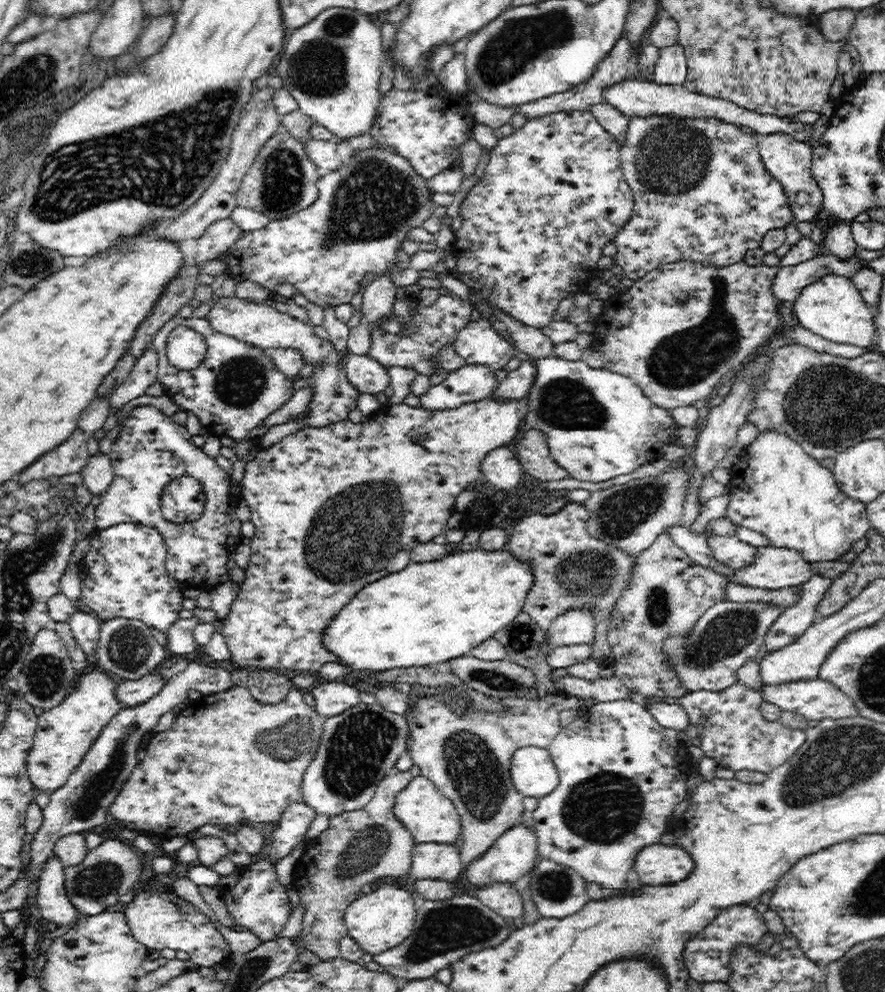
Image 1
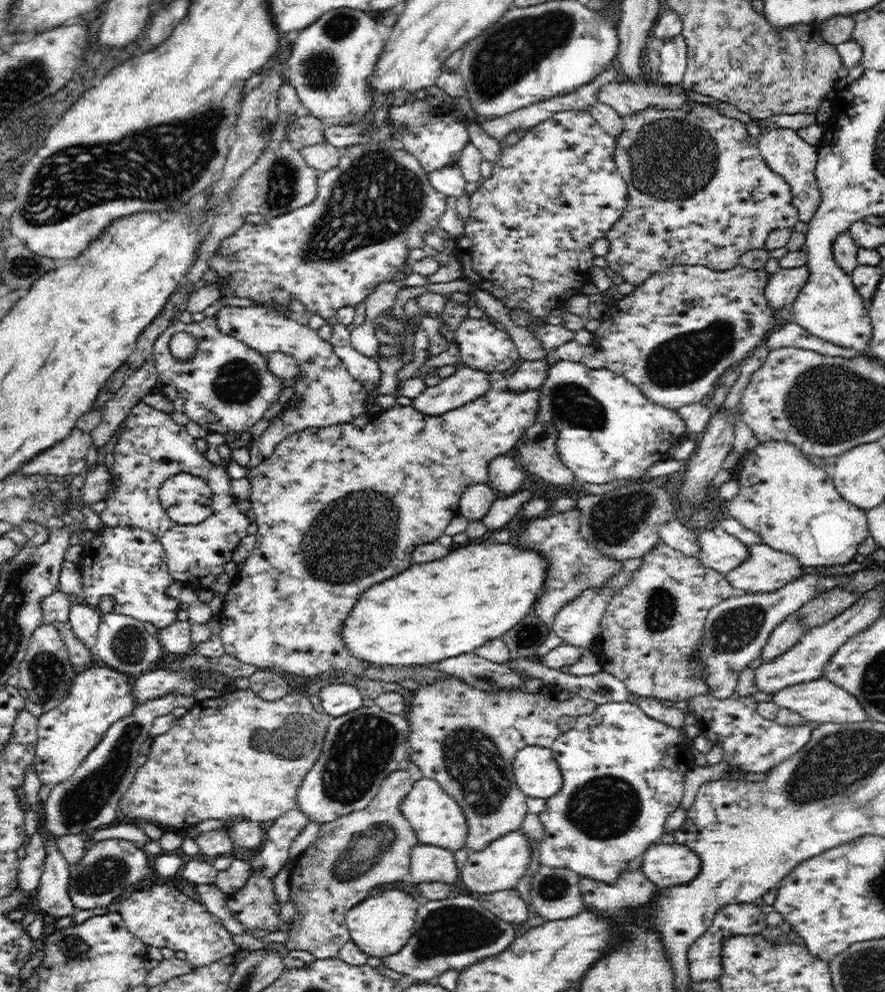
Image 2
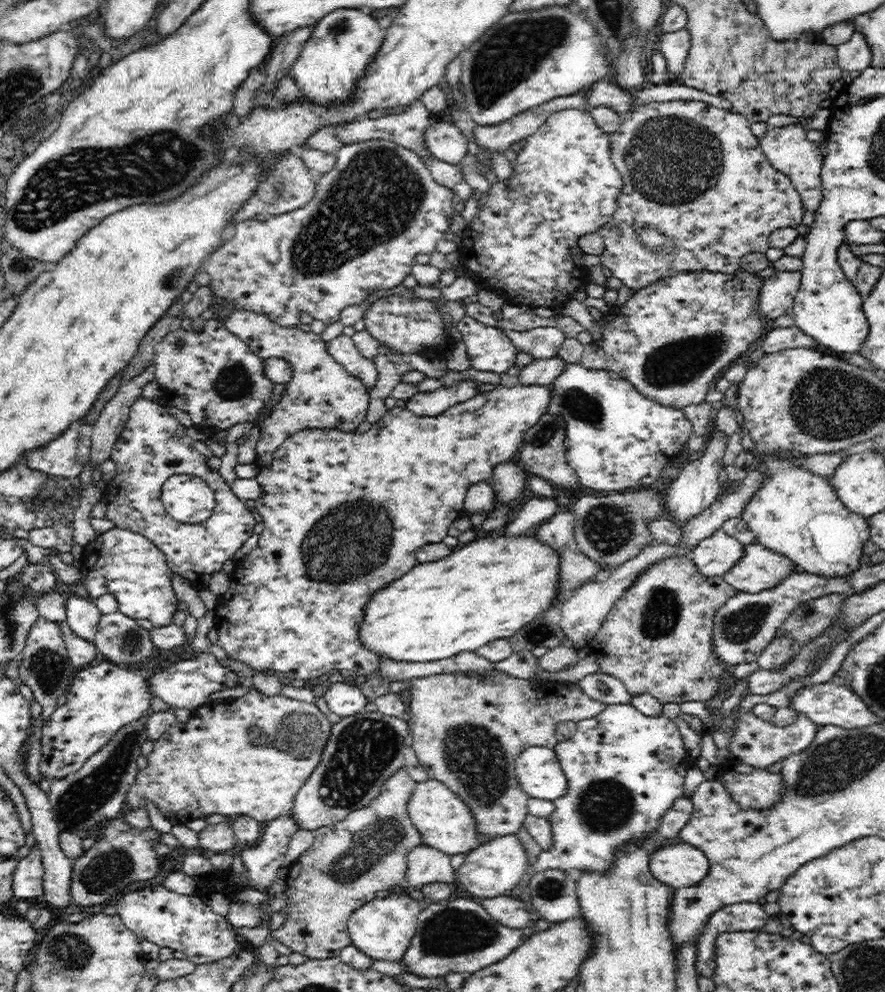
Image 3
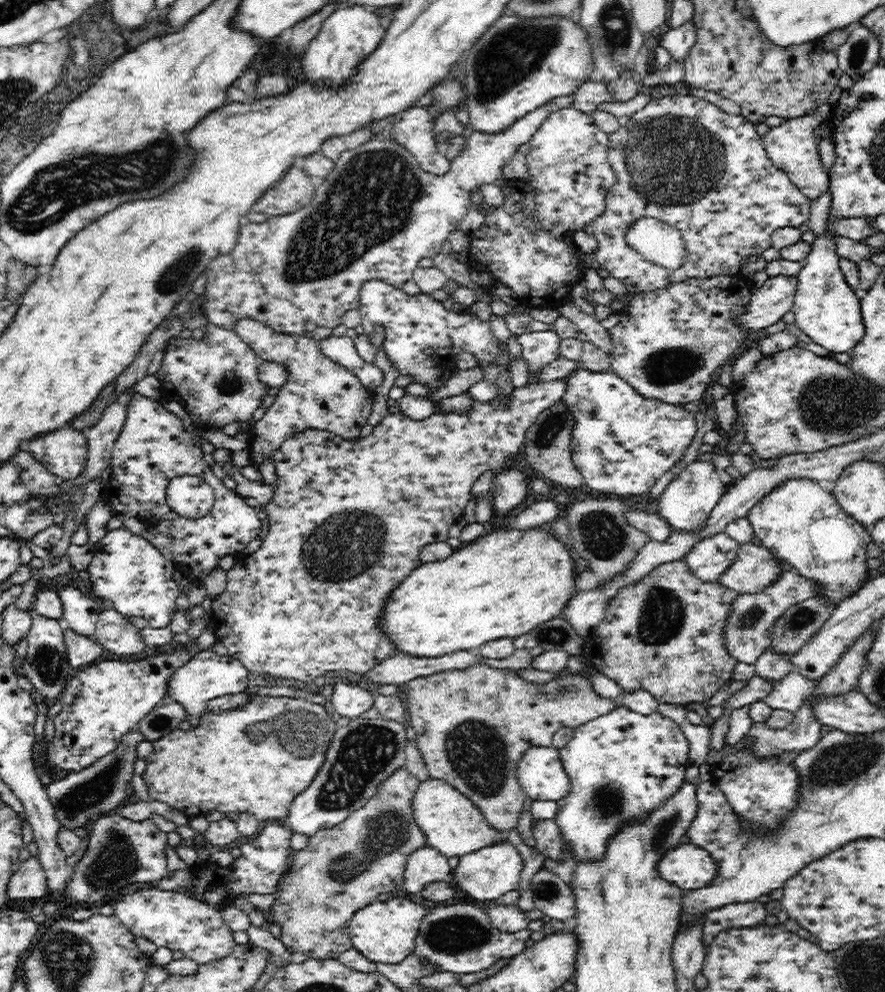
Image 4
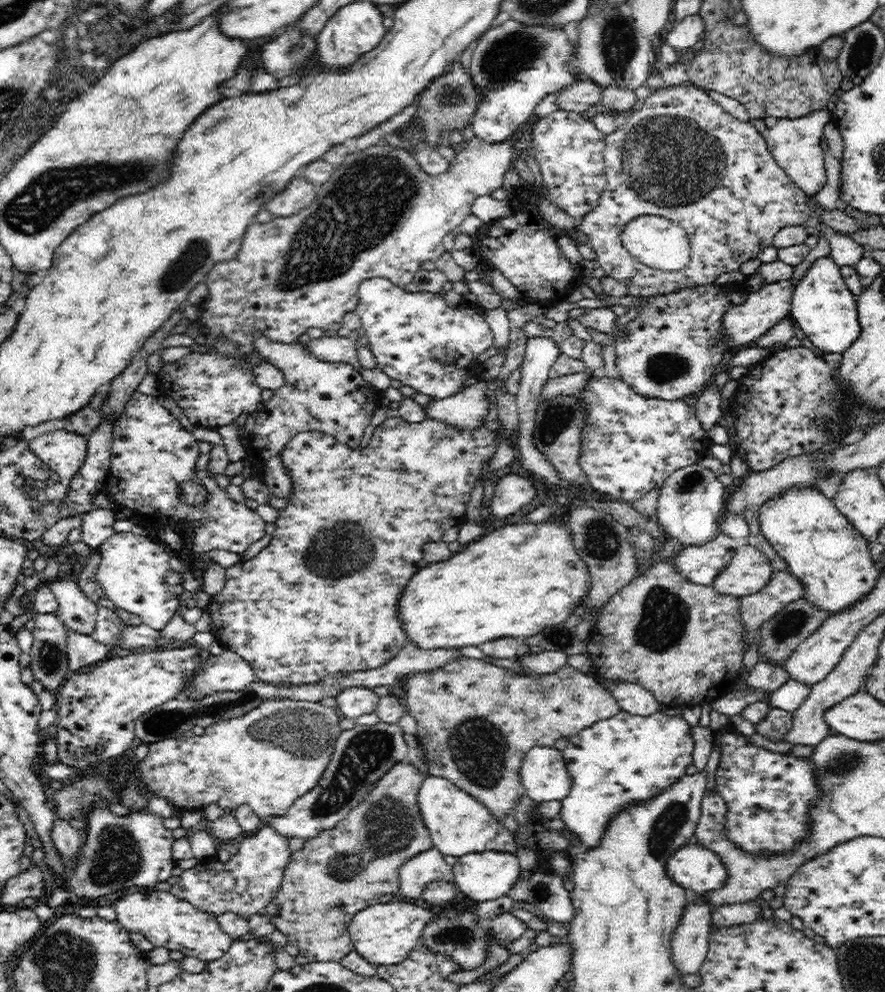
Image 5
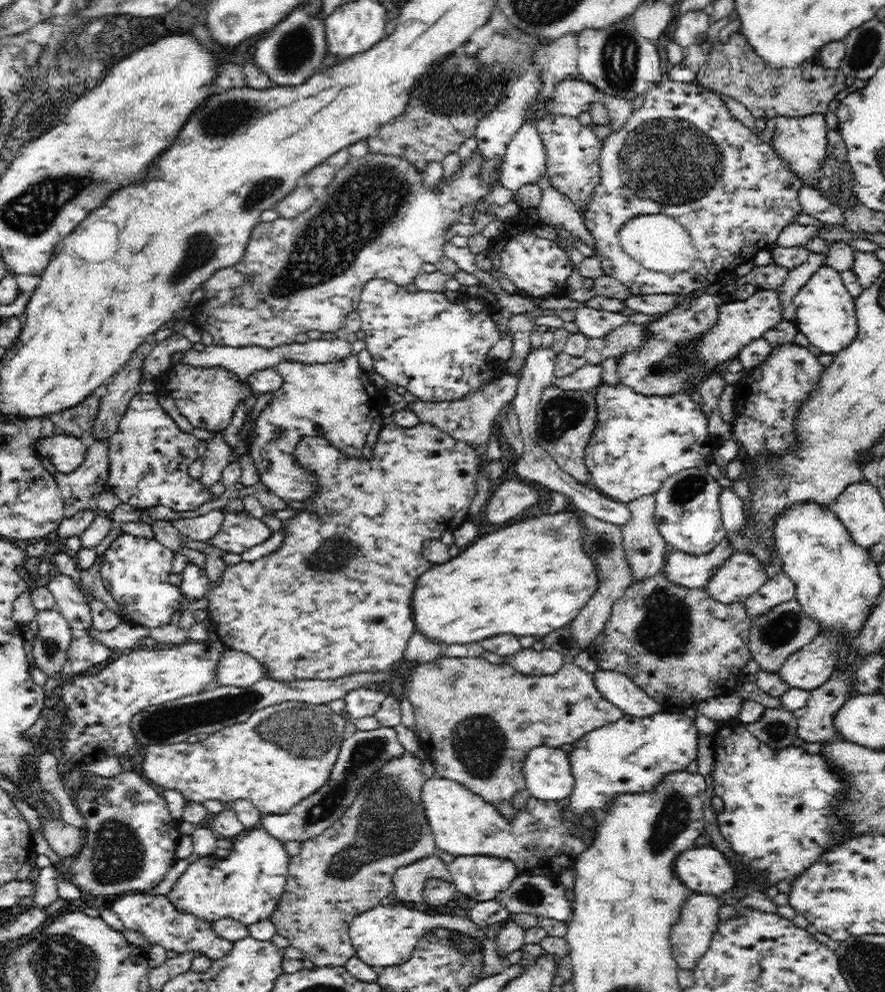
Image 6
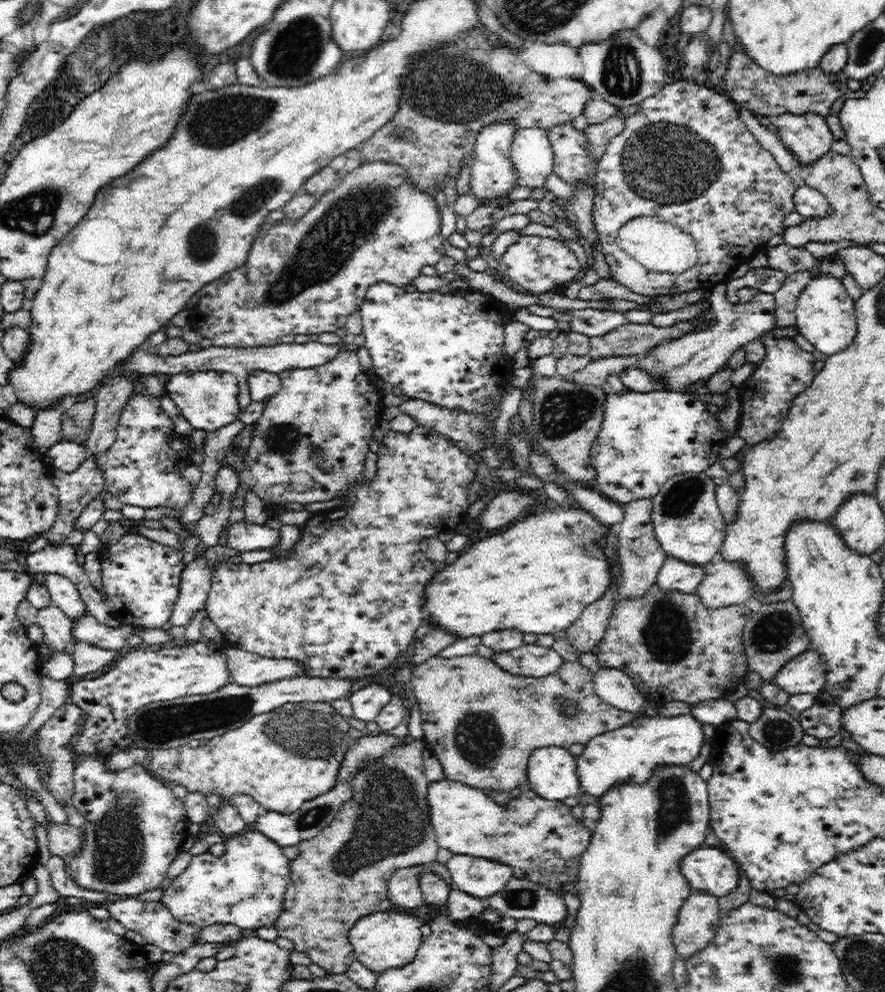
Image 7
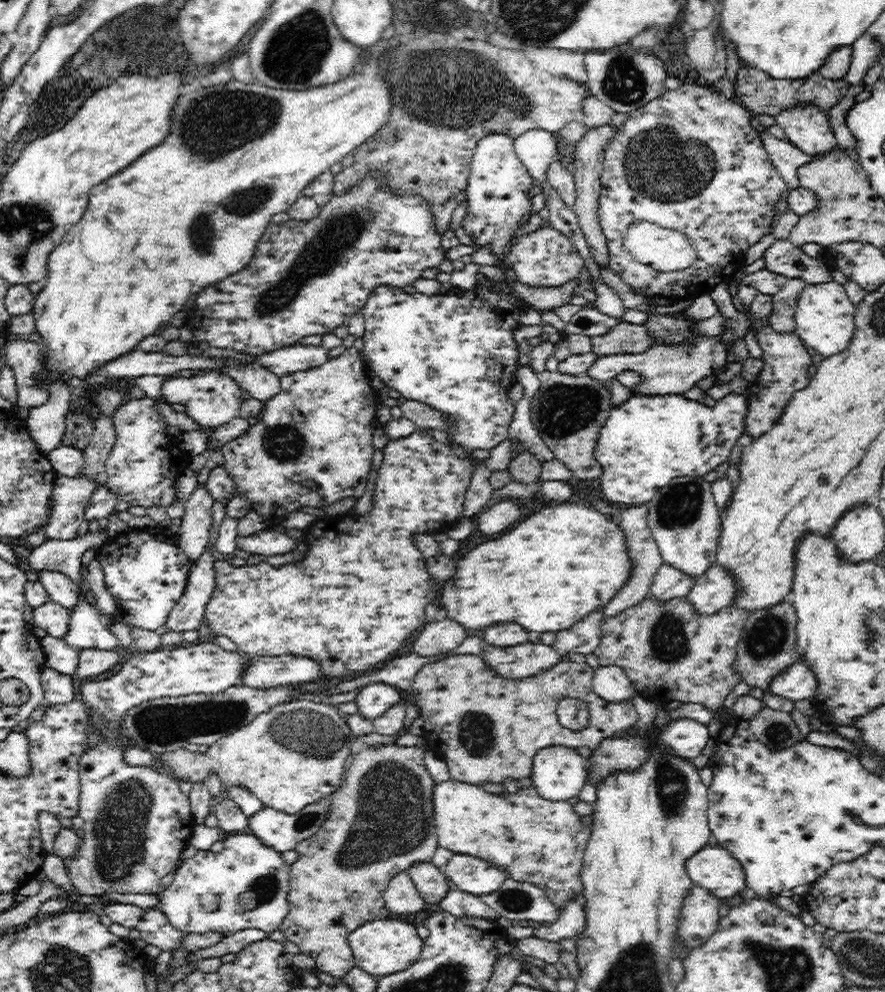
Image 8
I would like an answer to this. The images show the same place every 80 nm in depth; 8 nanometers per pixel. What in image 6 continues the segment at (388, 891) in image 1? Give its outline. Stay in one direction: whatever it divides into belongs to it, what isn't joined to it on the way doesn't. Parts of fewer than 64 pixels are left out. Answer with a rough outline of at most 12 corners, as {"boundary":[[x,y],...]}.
{"boundary":[[391,903],[355,916],[355,955],[380,968],[409,961],[428,929],[485,932],[470,919]]}

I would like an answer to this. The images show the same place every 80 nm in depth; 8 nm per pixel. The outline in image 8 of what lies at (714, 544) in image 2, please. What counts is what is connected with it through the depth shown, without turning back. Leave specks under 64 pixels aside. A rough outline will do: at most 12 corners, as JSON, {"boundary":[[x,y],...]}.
{"boundary":[[670,564],[654,575],[649,597],[666,601],[686,597],[695,585]]}

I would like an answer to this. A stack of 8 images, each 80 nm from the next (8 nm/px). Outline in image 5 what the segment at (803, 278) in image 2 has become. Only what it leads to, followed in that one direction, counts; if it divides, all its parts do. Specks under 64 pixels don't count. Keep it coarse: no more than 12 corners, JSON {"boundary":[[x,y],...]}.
{"boundary":[[764,284],[724,318],[732,343],[790,316],[794,284]]}

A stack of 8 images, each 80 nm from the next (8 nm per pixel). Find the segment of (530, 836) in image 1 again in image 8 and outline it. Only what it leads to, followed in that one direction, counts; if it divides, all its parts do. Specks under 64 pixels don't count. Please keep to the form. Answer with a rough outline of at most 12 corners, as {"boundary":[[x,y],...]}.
{"boundary":[[454,853],[440,869],[456,888],[496,892],[509,876],[475,856]]}

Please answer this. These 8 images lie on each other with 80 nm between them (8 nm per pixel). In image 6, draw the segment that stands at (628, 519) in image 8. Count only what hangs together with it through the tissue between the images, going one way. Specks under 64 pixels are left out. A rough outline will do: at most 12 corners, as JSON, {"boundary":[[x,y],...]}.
{"boundary":[[655,494],[625,503],[621,527],[632,582],[663,570]]}

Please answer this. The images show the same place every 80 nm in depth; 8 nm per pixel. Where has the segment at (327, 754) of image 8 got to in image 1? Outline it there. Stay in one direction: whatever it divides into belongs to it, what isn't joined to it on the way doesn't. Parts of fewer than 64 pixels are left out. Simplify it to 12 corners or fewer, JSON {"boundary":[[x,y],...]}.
{"boundary":[[293,689],[201,695],[110,816],[162,840],[276,822],[322,724]]}

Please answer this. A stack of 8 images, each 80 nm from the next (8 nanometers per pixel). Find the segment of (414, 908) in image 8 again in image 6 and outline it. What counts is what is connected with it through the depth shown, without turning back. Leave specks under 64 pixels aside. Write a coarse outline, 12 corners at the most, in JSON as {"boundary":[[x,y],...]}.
{"boundary":[[426,856],[393,875],[395,902],[423,901],[429,878],[452,882],[449,864]]}

